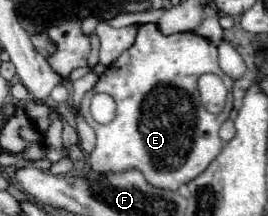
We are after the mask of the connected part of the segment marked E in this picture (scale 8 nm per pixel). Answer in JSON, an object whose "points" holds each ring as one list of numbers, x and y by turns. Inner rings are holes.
{"points":[[147,23,139,27,137,39,131,49,127,49,113,67,107,67,105,73,99,77,97,85,85,93,81,101,81,115,85,121,95,129,97,145,95,151,89,155,89,163,93,171,107,173,107,171,127,171,129,167,137,167,153,187,177,191,181,185,193,181,209,163,221,153,223,141,219,139,217,131,221,123,229,117,229,111,223,111,219,115,213,115,205,111,205,107,199,101,199,87,197,81,205,73,215,73,221,79,227,81,227,87,231,89,231,79,221,71,217,63,217,47,213,47,207,39,195,35,195,33,175,33,175,35,163,35,157,25],[95,93,109,93,117,103,117,115,111,123,99,125,93,121,89,113,89,101]]}

